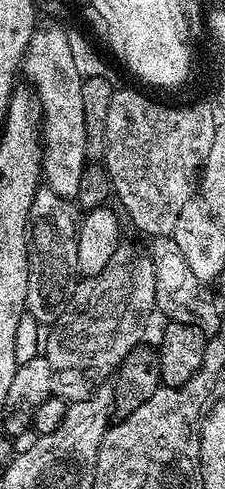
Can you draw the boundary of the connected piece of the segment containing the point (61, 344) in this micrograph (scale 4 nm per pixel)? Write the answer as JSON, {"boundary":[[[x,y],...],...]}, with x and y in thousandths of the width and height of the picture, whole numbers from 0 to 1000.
{"boundary":[[[533,499],[516,515],[498,515],[498,532],[480,532],[462,556],[427,556],[427,564],[351,575],[276,642],[218,669],[222,685],[209,691],[200,685],[196,730],[240,757],[231,793],[240,806],[293,816],[298,824],[347,822],[436,796],[520,759],[551,728],[569,728],[587,712],[636,706],[649,656],[662,654],[667,640],[689,640],[693,556],[676,548],[667,521],[636,505],[627,511],[613,503],[560,501]]]}

